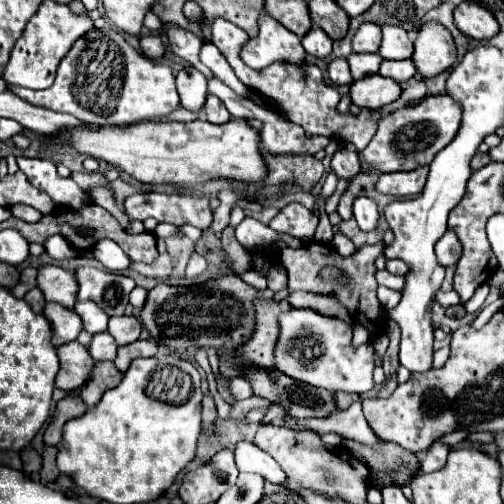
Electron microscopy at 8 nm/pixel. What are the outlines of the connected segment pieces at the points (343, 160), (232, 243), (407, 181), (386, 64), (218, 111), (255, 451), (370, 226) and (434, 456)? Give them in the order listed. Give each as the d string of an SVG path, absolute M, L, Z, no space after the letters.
M344 141L340 143L338 151L332 155L332 161L330 161L330 167L332 171L342 177L342 179L352 179L356 173L358 173L358 151L354 149L354 145L346 145Z
M226 227L222 231L222 247L230 259L230 267L236 273L244 273L248 269L248 265L252 263L252 253L248 253L246 249L242 249L242 245L236 241L234 237L234 229Z
M418 167L414 171L396 171L380 175L376 183L376 191L394 195L396 197L409 197L421 193L428 177L430 167Z
M384 59L378 73L382 77L394 79L396 83L402 83L402 81L412 79L416 75L416 69L414 69L414 65L412 65L410 59L404 59L404 61L388 61L388 59Z
M208 95L208 97L206 97L204 109L206 109L206 119L208 119L210 123L226 123L226 121L230 119L228 109L226 109L226 107L222 105L222 101L218 101L218 97L214 97L214 95Z
M238 441L236 449L234 449L234 457L236 457L236 465L240 471L258 473L274 485L284 483L282 481L284 473L280 469L280 465L268 453L264 453L260 447L256 447L252 441Z
M358 197L354 201L354 217L362 231L374 231L378 227L378 219L380 219L376 201L370 197Z
M434 443L434 445L420 457L420 471L422 471L422 473L432 473L432 471L442 469L442 467L446 465L448 451L450 451L448 445Z

